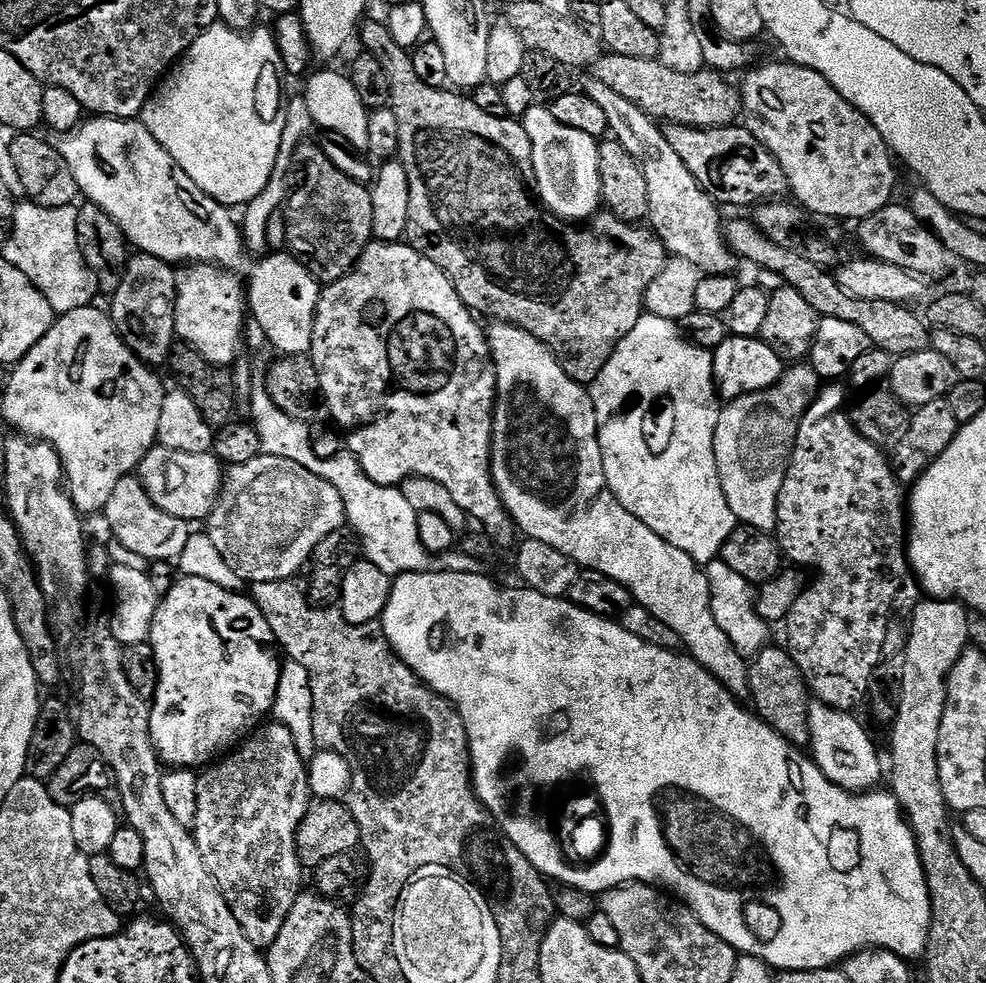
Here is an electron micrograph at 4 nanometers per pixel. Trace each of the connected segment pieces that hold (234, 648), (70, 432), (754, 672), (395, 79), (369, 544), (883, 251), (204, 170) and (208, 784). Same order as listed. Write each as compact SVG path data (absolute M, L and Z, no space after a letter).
M193 576L177 579L172 586L173 588L165 596L163 593L159 597L154 622L152 623L150 643L156 659L158 682L156 683L156 694L150 701L148 714L150 718L150 734L152 735L152 745L156 747L157 756L169 769L190 768L196 770L209 762L215 761L217 757L227 753L233 746L239 745L245 739L246 734L251 733L265 719L263 716L267 712L269 715L275 709L280 669L282 667L282 652L277 645L274 634L270 630L270 622L266 622L262 610L258 610L258 606L247 595L240 596L239 591L231 592L214 582L206 582L206 578L194 578Z
M89 306L63 313L53 323L49 332L11 369L8 386L2 392L2 396L4 396L4 416L16 427L13 429L33 440L44 441L58 454L58 458L64 467L68 497L72 499L77 512L81 514L87 514L87 512L103 513L106 502L110 502L110 494L114 494L114 490L118 487L118 482L122 482L122 478L133 475L139 469L142 458L146 458L146 454L151 448L157 447L158 417L162 414L162 402L166 391L166 385L152 373L155 371L149 365L141 362L126 346L126 342L116 332L116 327L112 324L111 315L105 309L103 312L102 309L96 307Z
M766 646L757 652L748 666L748 690L751 707L760 719L770 725L787 744L804 746L810 738L810 722L808 721L808 705L810 693L794 658L787 647L772 648Z
M365 19L358 28L359 40L363 51L382 62L386 82L390 82L388 103L398 114L398 159L406 166L406 178L410 178L407 243L448 275L458 298L473 313L524 328L526 334L550 349L574 382L591 386L602 374L602 366L610 362L618 342L645 315L646 290L670 258L664 243L651 227L628 224L607 210L587 226L559 220L536 195L530 138L519 119L486 114L459 91L426 86L414 74L409 49L394 42L394 34L383 19Z
M264 378L253 379L250 406L250 422L258 432L261 453L274 458L290 458L290 462L298 462L298 466L306 466L310 474L318 474L318 478L330 482L330 486L334 486L334 490L338 490L338 494L342 496L344 518L347 527L360 538L363 559L374 562L374 566L378 566L382 574L393 578L407 572L485 575L483 562L467 556L464 552L428 552L426 546L422 546L422 540L418 538L418 518L414 506L406 502L399 487L387 488L371 480L351 452L342 450L334 458L318 458L310 447L309 425L296 421L274 404L267 392L267 382Z
M899 202L870 214L859 221L860 244L873 260L885 260L894 266L902 266L906 271L921 278L940 276L948 268L950 253L944 243L912 213L911 207L904 208Z
M214 23L184 51L157 84L144 107L142 123L207 196L229 209L239 209L262 194L274 172L286 103L286 93L280 89L280 76L284 75L282 54L271 27L257 26L247 32L236 32L224 24Z
M271 723L253 731L239 747L199 773L198 818L194 825L206 870L218 882L218 890L222 890L234 918L238 918L238 926L242 926L242 934L261 950L276 941L294 902L302 895L296 835L310 801L308 764L298 754L298 746L294 746L294 734L282 723Z

